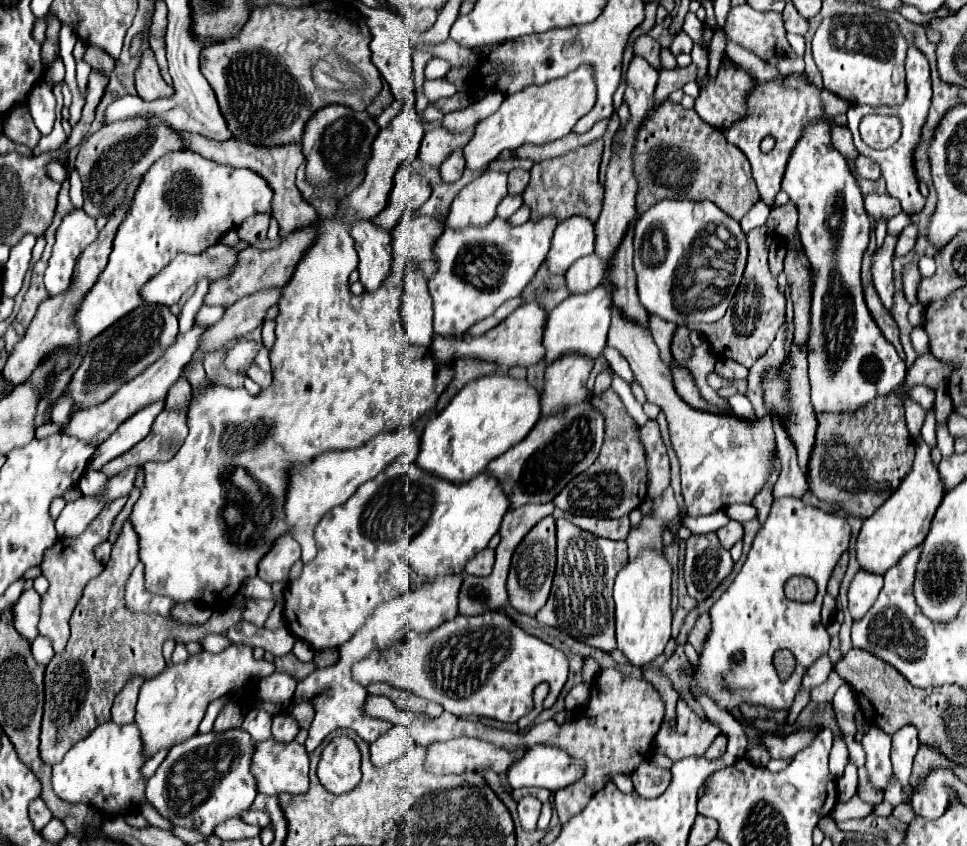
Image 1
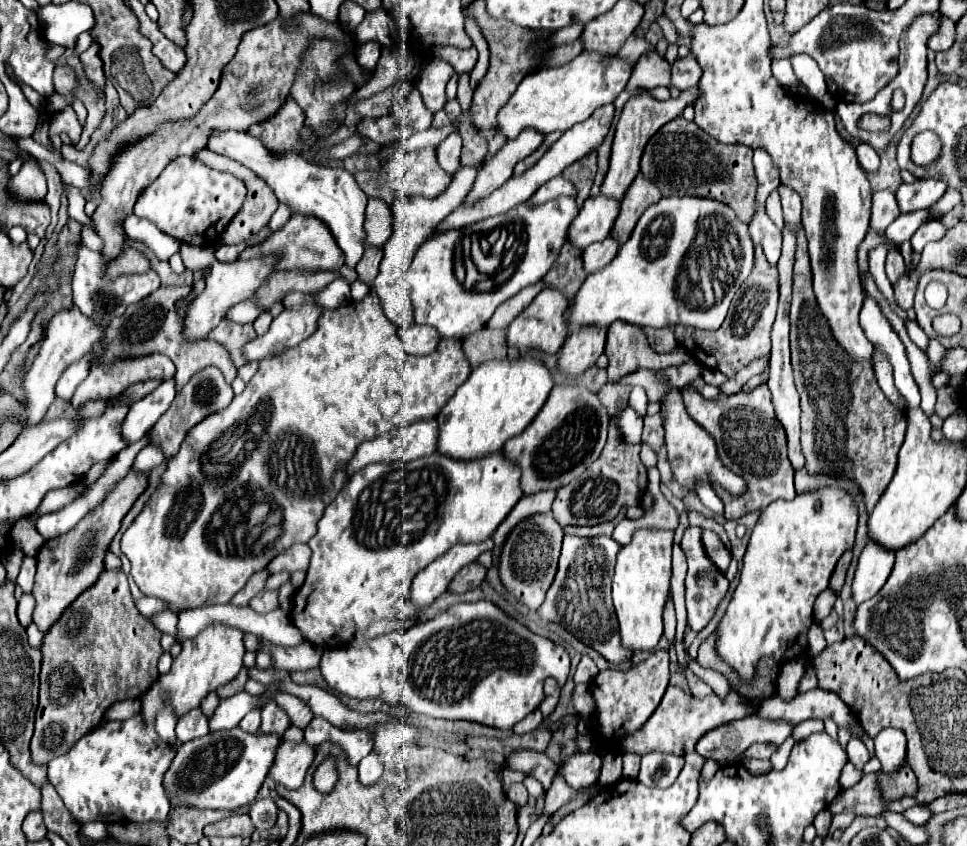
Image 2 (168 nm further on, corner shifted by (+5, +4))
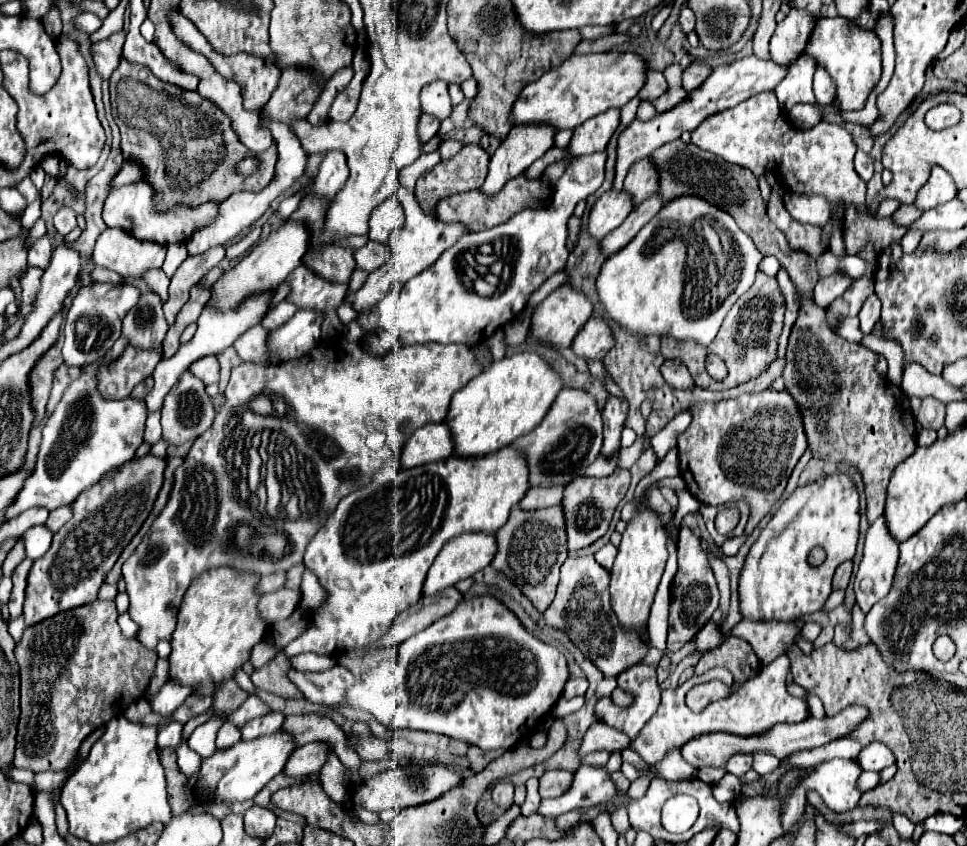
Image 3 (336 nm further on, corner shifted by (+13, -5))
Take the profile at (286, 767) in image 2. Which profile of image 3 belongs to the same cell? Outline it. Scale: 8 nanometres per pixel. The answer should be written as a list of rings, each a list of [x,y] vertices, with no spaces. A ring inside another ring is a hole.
[[[307,743],[303,747],[297,747],[297,751],[291,753],[287,759],[287,765],[283,769],[285,777],[305,777],[313,775],[321,769],[321,765],[327,759],[327,745],[325,743]]]

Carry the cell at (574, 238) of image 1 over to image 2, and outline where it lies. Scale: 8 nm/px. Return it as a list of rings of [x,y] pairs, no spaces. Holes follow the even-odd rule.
[[[603,194],[587,198],[577,214],[577,220],[571,224],[569,240],[575,242],[581,250],[593,242],[605,240],[619,216],[619,210],[621,204],[615,198],[607,198]]]

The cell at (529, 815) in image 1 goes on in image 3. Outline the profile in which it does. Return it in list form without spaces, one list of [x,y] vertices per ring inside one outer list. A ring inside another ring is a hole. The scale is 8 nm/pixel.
[[[499,781],[493,787],[493,801],[501,809],[509,809],[513,805],[513,783],[509,781]]]

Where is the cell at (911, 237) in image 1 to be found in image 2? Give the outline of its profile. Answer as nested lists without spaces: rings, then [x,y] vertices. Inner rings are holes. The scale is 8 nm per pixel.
[[[929,222],[929,224],[923,224],[911,238],[911,244],[913,244],[913,250],[915,252],[921,252],[923,246],[927,242],[933,242],[933,240],[941,240],[945,236],[947,228],[941,224],[941,222]]]

